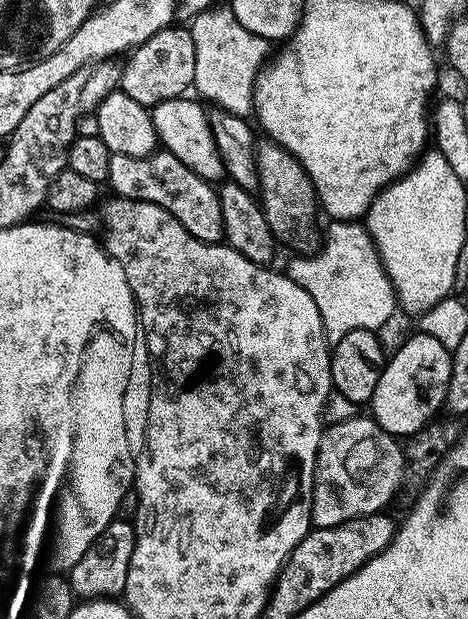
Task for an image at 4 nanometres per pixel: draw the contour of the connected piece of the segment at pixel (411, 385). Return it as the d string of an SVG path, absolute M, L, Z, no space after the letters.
M426 332L417 335L408 337L387 359L380 382L376 382L376 394L368 405L369 411L374 411L372 419L395 438L416 434L443 411L452 378L451 349Z

